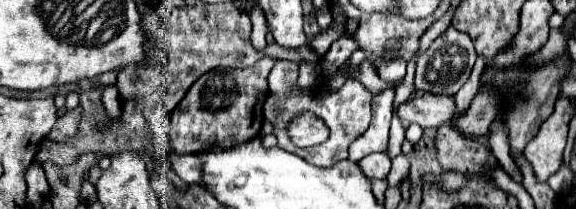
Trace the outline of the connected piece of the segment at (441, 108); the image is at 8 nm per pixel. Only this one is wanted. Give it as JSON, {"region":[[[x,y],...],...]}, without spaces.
{"region":[[[423,93],[403,101],[395,113],[403,123],[419,123],[423,129],[427,129],[441,127],[453,115],[453,111],[455,111],[453,97]]]}

